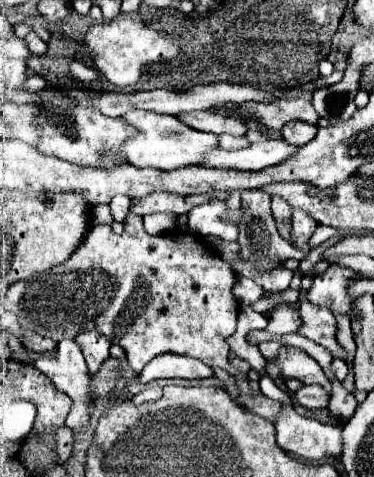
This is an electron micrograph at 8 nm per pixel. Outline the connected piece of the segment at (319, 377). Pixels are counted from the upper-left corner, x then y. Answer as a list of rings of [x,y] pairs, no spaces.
[[[280,347],[280,353],[270,361],[276,363],[282,369],[284,379],[296,377],[302,383],[314,383],[314,385],[322,385],[326,389],[326,393],[332,391],[332,383],[326,377],[326,373],[322,371],[322,367],[304,351],[294,349],[294,347]]]

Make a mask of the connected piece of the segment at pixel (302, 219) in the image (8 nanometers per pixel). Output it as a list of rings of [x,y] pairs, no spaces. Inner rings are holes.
[[[292,211],[294,213],[294,219],[292,219],[292,245],[298,249],[298,251],[303,251],[304,253],[308,253],[310,251],[310,245],[308,245],[308,241],[310,241],[310,237],[312,237],[312,233],[314,233],[314,229],[318,227],[318,223],[310,217],[310,215],[306,215],[304,211]]]

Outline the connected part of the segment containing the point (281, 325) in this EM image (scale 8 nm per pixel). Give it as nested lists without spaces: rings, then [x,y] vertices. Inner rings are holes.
[[[278,307],[268,319],[266,331],[272,335],[286,335],[286,333],[296,333],[300,327],[302,327],[302,319],[300,319],[298,309]]]

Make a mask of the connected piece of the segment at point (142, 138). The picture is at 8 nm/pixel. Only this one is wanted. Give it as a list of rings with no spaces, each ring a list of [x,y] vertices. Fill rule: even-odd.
[[[130,111],[126,113],[126,119],[140,131],[136,137],[128,139],[122,147],[122,155],[134,167],[154,167],[172,171],[188,165],[200,165],[204,155],[218,147],[218,135],[190,129],[174,115],[160,115],[152,111]]]

